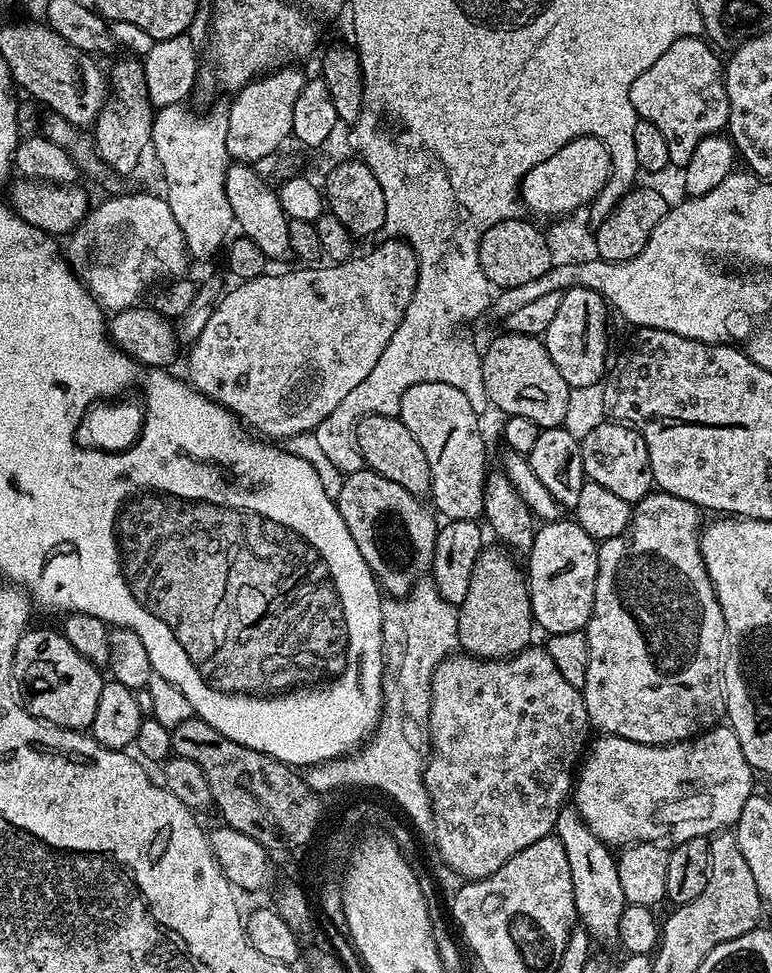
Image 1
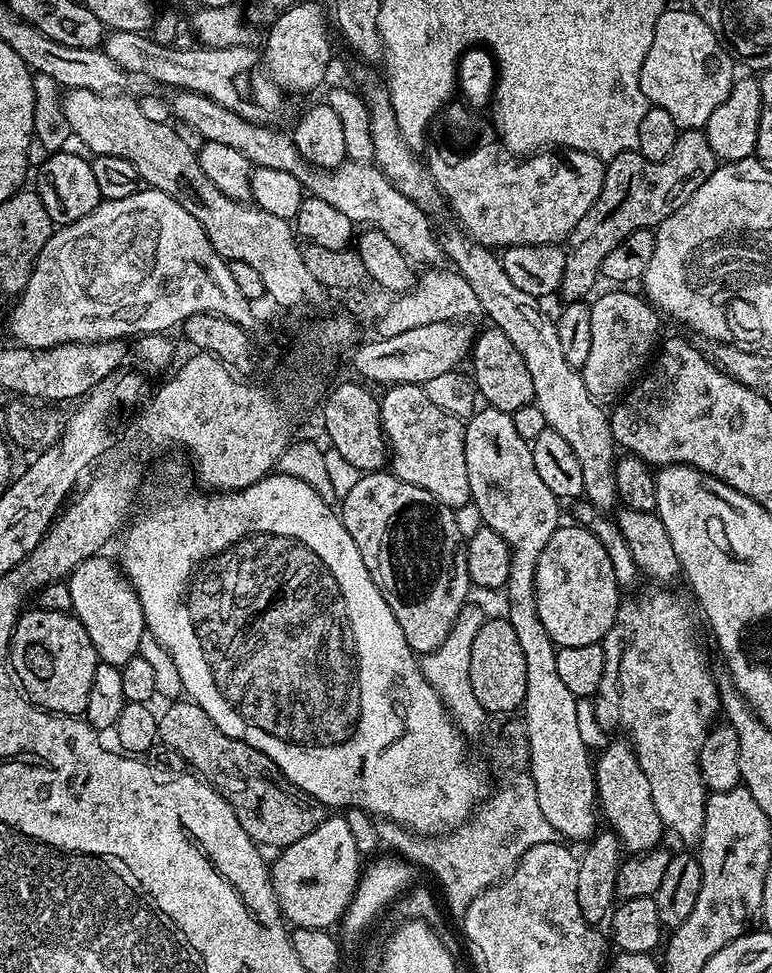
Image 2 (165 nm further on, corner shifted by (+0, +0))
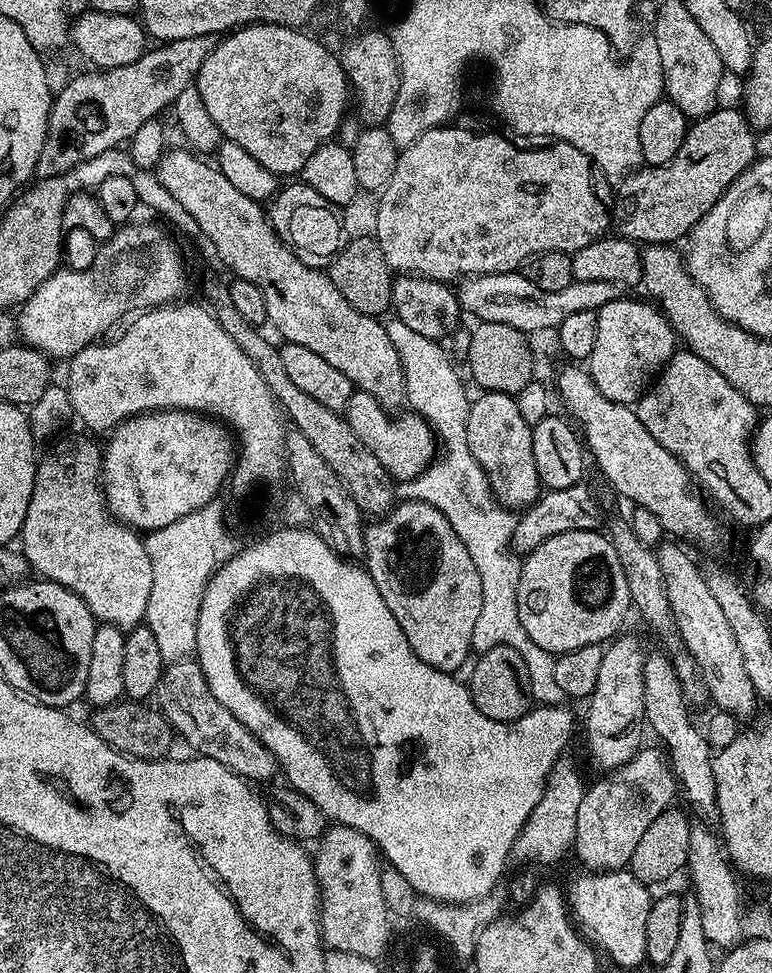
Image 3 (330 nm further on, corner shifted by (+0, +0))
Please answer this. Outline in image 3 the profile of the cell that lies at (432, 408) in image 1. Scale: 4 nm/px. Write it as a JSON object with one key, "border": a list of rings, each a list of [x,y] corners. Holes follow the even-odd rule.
{"border":[[[359,390],[353,391],[348,407],[344,412],[345,419],[362,438],[362,442],[382,462],[382,466],[389,474],[393,481],[407,482],[415,480],[432,467],[438,456],[438,441],[436,433],[432,431],[427,422],[417,415],[415,411],[409,410],[405,416],[400,416],[395,420],[395,415],[390,414],[389,409],[381,408],[380,404],[368,392]]]}

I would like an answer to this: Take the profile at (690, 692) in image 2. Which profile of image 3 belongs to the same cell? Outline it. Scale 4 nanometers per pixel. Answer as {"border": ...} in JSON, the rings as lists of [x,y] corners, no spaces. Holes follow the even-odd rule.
{"border":[[[700,826],[693,827],[686,876],[692,879],[691,891],[698,898],[702,910],[702,930],[706,930],[709,945],[728,950],[742,940],[740,931],[744,928],[744,900],[740,897],[737,873],[722,847],[721,837],[715,831],[712,832],[707,832]]]}

